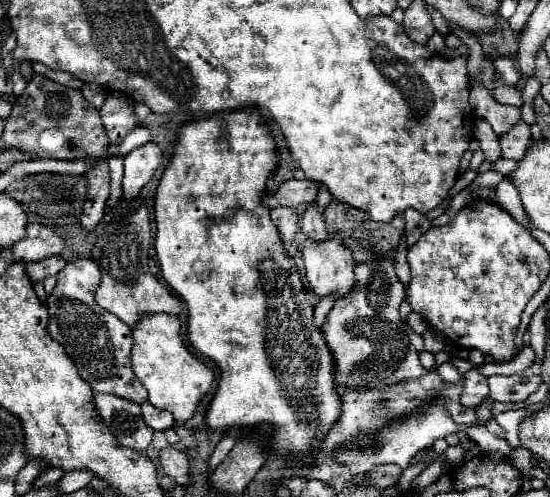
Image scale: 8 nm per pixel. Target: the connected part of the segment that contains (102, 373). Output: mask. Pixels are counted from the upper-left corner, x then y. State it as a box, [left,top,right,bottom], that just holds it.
[46,259,148,403]

